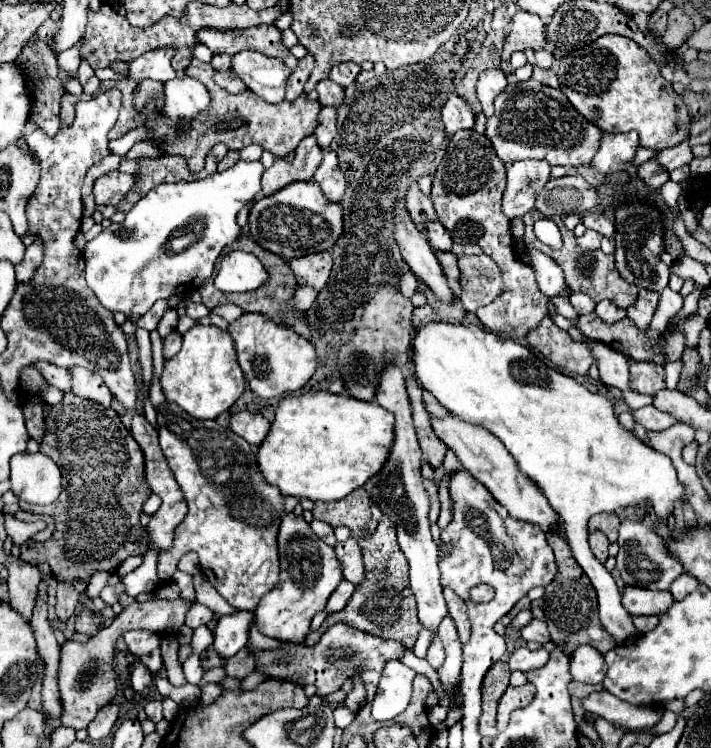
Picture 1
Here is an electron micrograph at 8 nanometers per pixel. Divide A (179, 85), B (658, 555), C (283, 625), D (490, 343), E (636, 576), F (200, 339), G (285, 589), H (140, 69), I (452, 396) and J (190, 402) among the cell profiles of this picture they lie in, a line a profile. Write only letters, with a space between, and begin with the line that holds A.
A
B E
C G
D I
F J
H

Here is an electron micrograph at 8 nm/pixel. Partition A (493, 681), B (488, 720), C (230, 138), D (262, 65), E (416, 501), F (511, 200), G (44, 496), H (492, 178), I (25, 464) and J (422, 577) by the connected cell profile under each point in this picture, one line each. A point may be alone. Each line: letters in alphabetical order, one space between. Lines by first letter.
A B
C
D
E J
F
G I
H

